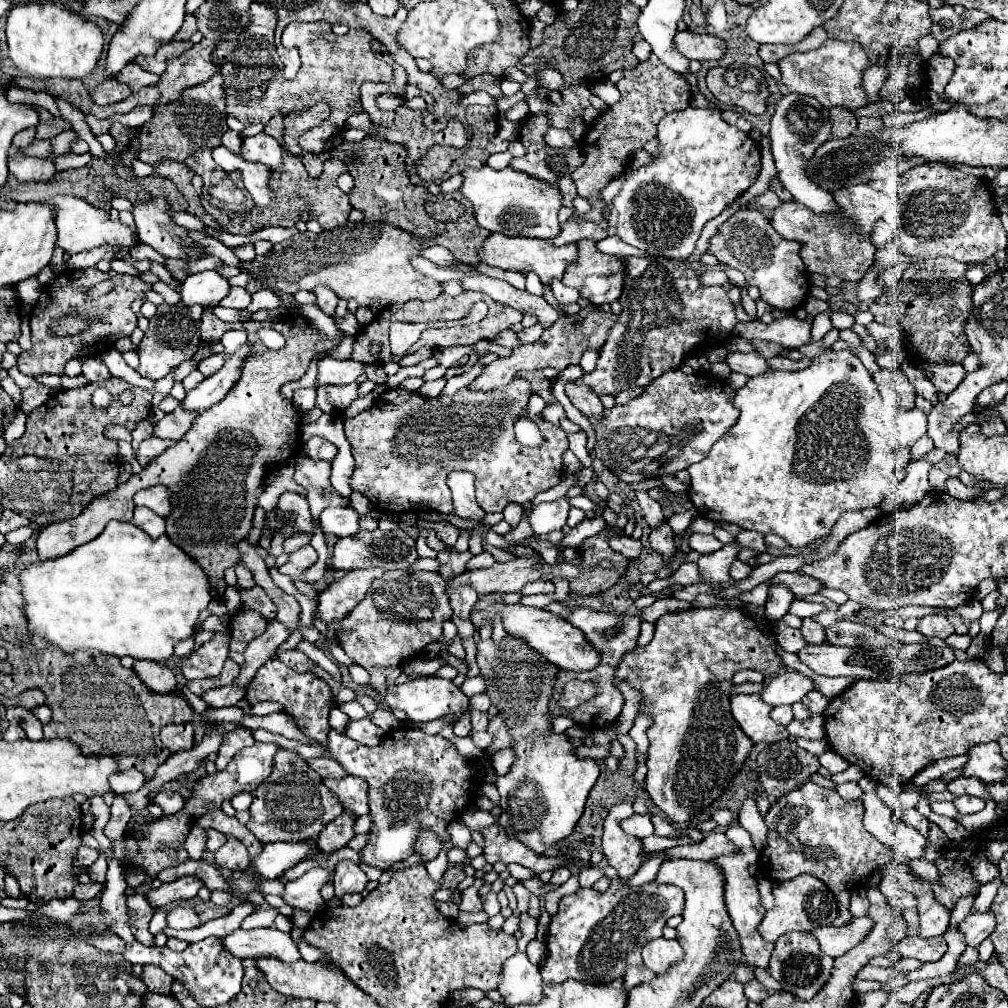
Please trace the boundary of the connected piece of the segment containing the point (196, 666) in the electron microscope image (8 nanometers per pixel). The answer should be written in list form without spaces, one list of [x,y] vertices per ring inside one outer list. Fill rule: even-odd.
[[[215,633],[211,641],[194,650],[183,662],[182,672],[189,680],[219,675],[223,663],[229,655],[229,637],[225,633]]]

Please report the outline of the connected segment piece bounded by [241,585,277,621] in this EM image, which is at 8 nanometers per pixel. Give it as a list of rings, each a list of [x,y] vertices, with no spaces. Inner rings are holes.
[[[255,585],[255,587],[251,587],[251,589],[241,589],[241,603],[243,603],[243,607],[247,607],[247,609],[255,609],[255,611],[259,611],[265,619],[275,619],[275,615],[277,615],[277,607],[275,607],[275,603],[269,599],[269,595],[265,593],[265,589],[263,587],[259,587],[259,585]]]

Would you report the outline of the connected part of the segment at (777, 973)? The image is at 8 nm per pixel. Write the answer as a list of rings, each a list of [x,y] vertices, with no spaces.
[[[807,933],[781,935],[775,943],[769,963],[769,973],[781,983],[781,991],[799,997],[801,1001],[811,1001],[821,991],[821,987],[831,977],[831,969],[833,969],[833,957],[825,955],[819,949],[817,941]]]

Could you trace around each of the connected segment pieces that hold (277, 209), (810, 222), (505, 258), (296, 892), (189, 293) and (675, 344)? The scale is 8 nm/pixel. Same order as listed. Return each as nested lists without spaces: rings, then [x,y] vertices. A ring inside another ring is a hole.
[[[285,151],[285,167],[283,171],[273,171],[271,175],[271,187],[277,191],[279,195],[279,203],[275,207],[255,207],[251,213],[244,215],[244,220],[240,223],[235,223],[231,215],[227,215],[225,211],[219,211],[216,206],[213,206],[207,199],[202,195],[203,181],[199,175],[195,175],[192,179],[192,185],[194,186],[196,192],[198,193],[201,203],[207,213],[223,225],[223,229],[227,233],[231,234],[242,234],[251,235],[255,229],[263,229],[267,225],[279,225],[279,227],[293,227],[297,221],[319,221],[323,229],[335,229],[335,227],[341,227],[347,223],[347,217],[349,217],[349,211],[353,209],[349,205],[349,197],[347,193],[343,193],[339,187],[337,187],[337,179],[341,173],[347,173],[347,165],[341,163],[339,159],[329,159],[325,163],[325,169],[321,173],[319,179],[313,179],[309,177],[305,165],[301,163],[299,157],[291,155]],[[234,222],[234,224],[233,224]]]
[[[851,185],[833,193],[839,214],[817,215],[795,201],[783,201],[771,217],[773,229],[789,241],[801,243],[801,259],[809,273],[821,273],[825,277],[839,275],[845,281],[857,283],[873,265],[876,248],[871,243],[873,225],[883,217],[887,209],[883,193],[869,185]]]
[[[493,233],[485,243],[477,249],[479,263],[485,263],[489,267],[497,267],[503,271],[517,271],[517,273],[531,273],[535,271],[543,285],[551,285],[553,279],[563,279],[565,265],[573,263],[577,257],[575,245],[563,245],[553,247],[549,239],[527,239],[527,237],[505,237],[503,233]]]
[[[313,867],[303,877],[295,879],[295,881],[289,881],[285,885],[283,899],[293,909],[303,909],[303,911],[309,911],[309,913],[317,913],[325,905],[319,891],[327,883],[327,879],[329,879],[329,871],[325,867]]]
[[[201,271],[189,275],[181,283],[181,301],[189,305],[217,305],[227,293],[229,283],[217,271]]]
[[[625,257],[623,263],[625,263],[625,283],[623,283],[623,293],[619,297],[623,309],[619,313],[617,323],[609,329],[609,339],[605,341],[605,347],[601,347],[595,371],[585,373],[583,377],[577,379],[577,383],[587,385],[599,397],[601,395],[617,397],[621,391],[649,385],[665,371],[677,369],[681,361],[703,343],[705,347],[713,341],[715,345],[727,343],[727,339],[733,337],[733,327],[739,323],[735,307],[727,295],[733,283],[705,287],[689,263],[665,257]]]

